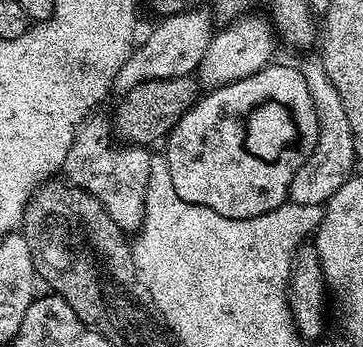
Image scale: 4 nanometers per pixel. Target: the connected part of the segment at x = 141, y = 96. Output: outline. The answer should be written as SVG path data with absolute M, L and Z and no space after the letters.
M194 75L172 77L160 81L144 81L136 89L125 92L112 114L112 127L119 140L131 145L151 145L165 140L180 117L193 107L200 95L200 84Z

